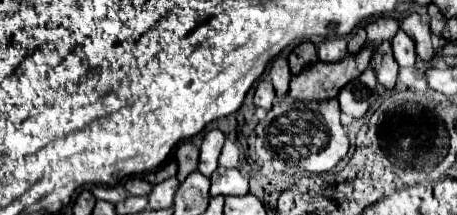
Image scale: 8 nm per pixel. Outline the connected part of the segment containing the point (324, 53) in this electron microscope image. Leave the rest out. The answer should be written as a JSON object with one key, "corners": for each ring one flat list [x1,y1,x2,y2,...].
{"corners":[[327,38,319,44,319,60,337,62,347,56,347,40,345,38]]}

